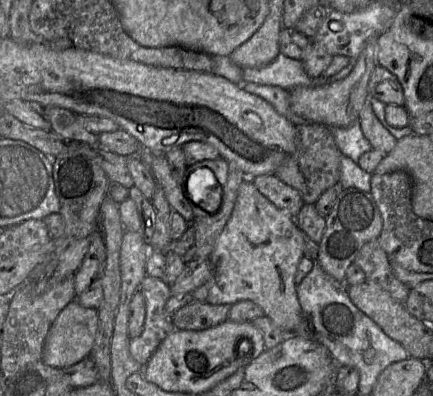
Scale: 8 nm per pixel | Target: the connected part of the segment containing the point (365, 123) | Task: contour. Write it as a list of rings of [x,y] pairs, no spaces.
[[[370,97],[365,101],[360,112],[359,122],[361,130],[372,149],[381,150],[386,154],[390,153],[397,139],[383,126],[373,112]]]

